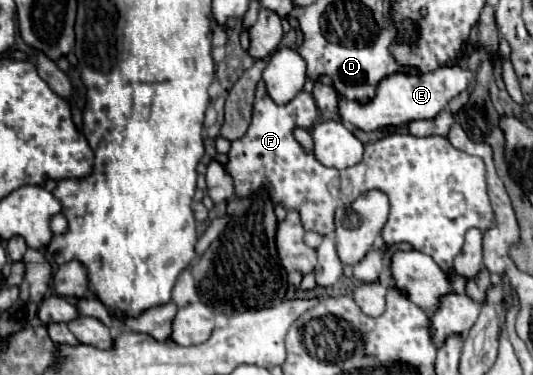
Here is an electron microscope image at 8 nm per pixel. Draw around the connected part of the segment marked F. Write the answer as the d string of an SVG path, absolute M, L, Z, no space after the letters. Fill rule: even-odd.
M261 81L259 87L257 87L255 105L253 105L253 121L251 121L247 133L245 133L241 139L237 139L237 141L231 143L231 149L229 149L229 153L227 153L227 155L229 155L229 163L225 165L225 171L227 171L227 173L231 175L231 179L233 179L235 197L237 197L237 199L239 199L239 197L249 197L251 191L265 189L265 191L269 193L269 199L271 199L273 207L281 205L285 211L295 209L295 211L299 213L301 221L303 221L303 229L305 229L305 231L315 229L315 233L327 237L327 235L335 233L335 221L333 221L333 217L335 217L335 211L337 211L339 207L347 207L351 201L355 201L355 199L357 199L361 193L365 193L365 191L379 189L379 191L387 193L387 195L389 195L389 201L391 201L390 214L382 229L384 243L387 243L387 245L409 243L409 245L413 245L417 251L427 253L429 257L433 257L433 261L435 261L443 271L449 271L449 269L453 267L453 259L455 259L455 255L459 253L459 249L463 247L463 239L465 239L467 229L477 227L477 229L481 229L481 231L487 231L487 229L493 229L493 227L495 227L495 213L493 213L493 209L491 209L491 203L489 203L489 197L487 197L485 179L483 179L483 175L485 175L485 165L483 165L483 161L481 161L479 157L473 157L473 155L467 155L467 153L463 153L463 151L457 151L457 149L455 149L447 139L443 139L443 137L423 137L423 139L421 139L421 137L415 137L415 135L397 135L397 133L395 133L395 135L387 135L387 137L383 137L383 139L379 139L379 141L375 141L375 143L367 143L367 145L365 145L365 155L363 155L363 161L361 161L361 163L357 163L357 165L353 165L353 167L349 167L349 169L343 169L343 171L339 171L339 169L327 169L327 167L323 167L313 155L307 155L307 153L301 149L301 145L297 143L297 139L293 137L293 131L295 131L295 129L299 129L299 127L315 127L315 121L317 121L317 107L315 107L313 97L311 97L309 93L301 91L301 93L299 93L293 101L289 101L287 105L275 105L275 103L271 101L271 97L267 95L265 85L263 85L263 81Z

